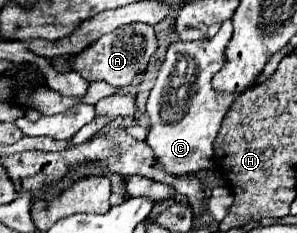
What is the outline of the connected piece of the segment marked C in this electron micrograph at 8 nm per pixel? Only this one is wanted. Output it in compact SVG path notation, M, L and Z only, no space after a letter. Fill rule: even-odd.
M226 20L226 22L222 22L218 34L208 38L208 40L174 42L168 48L166 58L160 66L156 84L154 84L154 88L148 96L148 106L146 106L146 112L150 116L150 132L148 132L146 144L154 150L156 164L172 176L194 174L194 172L208 170L208 168L214 166L214 148L212 148L212 144L218 136L222 118L226 116L226 110L230 108L230 104L236 98L230 98L230 94L226 96L226 94L218 94L216 90L212 90L210 80L224 64L224 48L226 48L226 42L230 40L230 36L232 36L232 20Z

